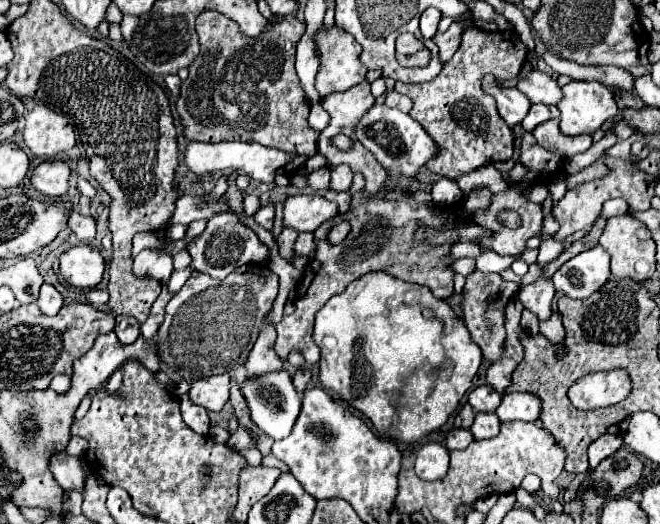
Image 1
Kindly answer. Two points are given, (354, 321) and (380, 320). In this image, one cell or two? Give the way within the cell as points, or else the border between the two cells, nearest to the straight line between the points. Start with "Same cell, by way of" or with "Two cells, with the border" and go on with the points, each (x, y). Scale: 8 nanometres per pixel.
Same cell, by way of (367, 323)

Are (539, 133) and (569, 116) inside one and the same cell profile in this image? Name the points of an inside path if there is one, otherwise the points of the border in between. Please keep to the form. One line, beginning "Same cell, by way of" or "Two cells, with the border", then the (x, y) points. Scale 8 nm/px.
Two cells, with the border (559, 118), (559, 128), (560, 131), (564, 133), (564, 135), (576, 136), (581, 134), (590, 134), (592, 136)

